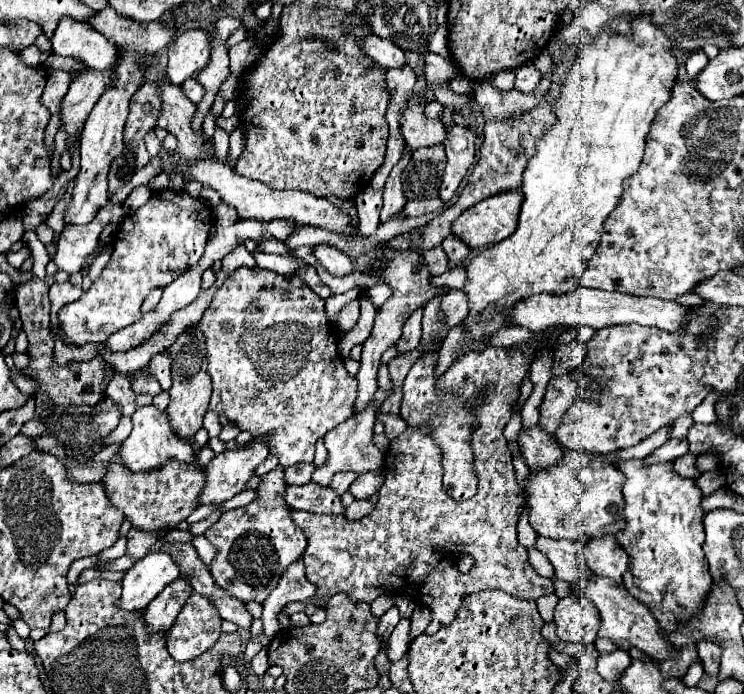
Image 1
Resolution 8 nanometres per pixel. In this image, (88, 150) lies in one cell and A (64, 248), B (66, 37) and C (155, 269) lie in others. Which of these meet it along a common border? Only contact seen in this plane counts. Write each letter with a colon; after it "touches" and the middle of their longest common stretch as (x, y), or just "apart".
A: touches (88, 221)
B: touches (119, 64)
C: apart

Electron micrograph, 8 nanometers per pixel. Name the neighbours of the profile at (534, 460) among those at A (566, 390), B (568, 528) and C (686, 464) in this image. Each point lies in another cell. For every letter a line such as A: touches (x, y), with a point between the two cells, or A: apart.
A: touches (545, 430)
B: touches (550, 465)
C: apart

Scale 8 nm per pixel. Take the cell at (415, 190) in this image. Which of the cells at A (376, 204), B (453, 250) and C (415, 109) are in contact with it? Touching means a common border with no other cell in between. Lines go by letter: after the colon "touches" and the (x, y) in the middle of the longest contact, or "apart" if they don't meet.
A: apart
B: apart
C: touches (427, 146)

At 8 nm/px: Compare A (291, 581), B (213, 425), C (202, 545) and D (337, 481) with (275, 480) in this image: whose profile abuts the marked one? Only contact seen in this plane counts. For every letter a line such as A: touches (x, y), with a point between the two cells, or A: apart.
A: touches (280, 575)
B: apart
C: touches (213, 547)
D: apart

